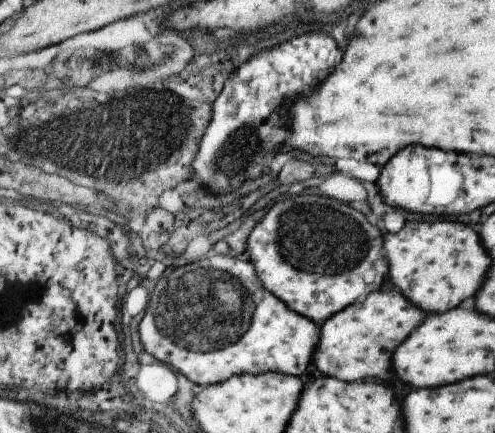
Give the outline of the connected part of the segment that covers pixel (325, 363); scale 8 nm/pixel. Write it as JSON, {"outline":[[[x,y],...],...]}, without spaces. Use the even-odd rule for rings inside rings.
{"outline":[[[377,291],[377,293],[371,293],[365,298],[363,303],[354,303],[348,305],[345,309],[342,309],[340,312],[337,312],[335,315],[332,315],[327,321],[324,321],[320,325],[320,343],[317,344],[316,351],[314,352],[314,359],[312,363],[316,365],[316,367],[324,373],[325,375],[336,377],[341,381],[361,381],[361,379],[391,379],[391,365],[393,365],[393,361],[391,361],[391,357],[393,357],[393,349],[397,349],[414,329],[417,329],[421,323],[425,321],[425,311],[423,309],[419,309],[419,307],[415,307],[411,301],[407,301],[401,293],[397,293],[397,291]]]}

